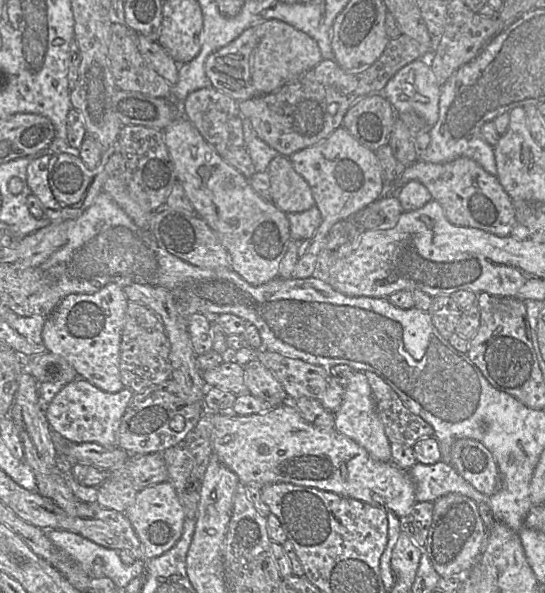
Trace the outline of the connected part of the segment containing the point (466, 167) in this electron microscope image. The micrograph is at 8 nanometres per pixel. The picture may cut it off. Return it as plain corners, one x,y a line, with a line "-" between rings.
460,157
447,163
417,160
405,167
398,178
398,186
386,187
385,194
395,194
401,185
411,180
420,182
429,190
432,200
442,206
446,218
454,225
508,236
517,223
515,205
498,178
489,174
472,159

